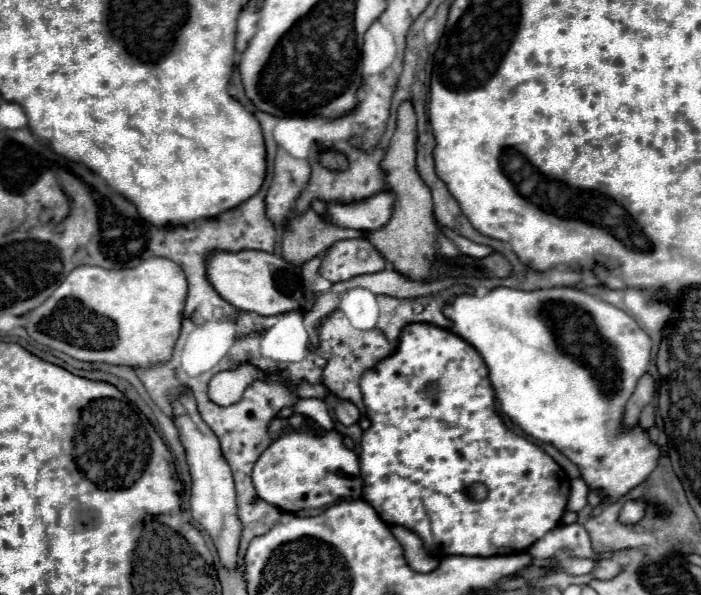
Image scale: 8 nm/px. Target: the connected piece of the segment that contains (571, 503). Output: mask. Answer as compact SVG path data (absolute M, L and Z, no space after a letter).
M582 478L572 480L572 488L570 488L570 498L568 498L566 510L570 510L570 512L580 512L580 510L588 504L588 500L586 500L588 492L590 492L590 490L588 490L588 486L586 486L586 482L584 482Z

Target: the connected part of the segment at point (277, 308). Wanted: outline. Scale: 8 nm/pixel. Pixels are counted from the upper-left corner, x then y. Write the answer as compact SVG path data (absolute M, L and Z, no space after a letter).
M258 250L210 252L206 256L206 278L226 302L252 314L274 316L274 314L300 310L304 304L302 270L276 254L258 252Z

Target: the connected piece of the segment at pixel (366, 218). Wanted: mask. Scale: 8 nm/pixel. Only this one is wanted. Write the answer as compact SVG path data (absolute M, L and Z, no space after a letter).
M378 192L368 200L356 200L356 204L326 204L326 214L322 216L326 222L342 228L358 228L358 230L376 230L384 226L394 208L394 198L390 192Z

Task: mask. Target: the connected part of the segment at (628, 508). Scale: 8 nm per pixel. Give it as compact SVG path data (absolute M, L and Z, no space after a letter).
M628 500L628 504L624 504L624 508L620 510L620 522L636 524L636 520L640 520L642 514L644 514L644 504L640 504L640 500Z

